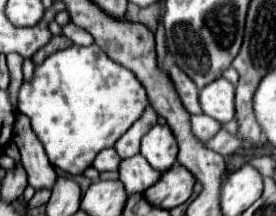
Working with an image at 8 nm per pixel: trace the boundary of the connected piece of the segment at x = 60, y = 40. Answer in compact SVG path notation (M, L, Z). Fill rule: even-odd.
M53 36L51 42L49 42L45 48L41 48L31 60L33 60L33 64L37 66L37 64L41 64L41 60L45 60L45 56L51 56L53 52L57 52L57 50L61 50L61 48L69 48L69 46L73 46L73 42L71 42L69 38L65 38L65 36Z

